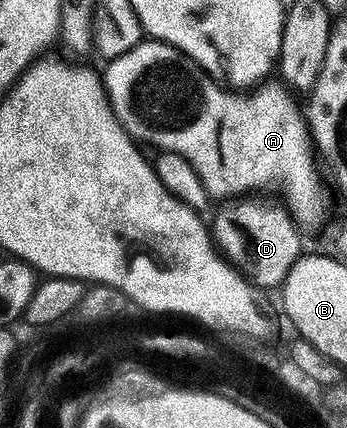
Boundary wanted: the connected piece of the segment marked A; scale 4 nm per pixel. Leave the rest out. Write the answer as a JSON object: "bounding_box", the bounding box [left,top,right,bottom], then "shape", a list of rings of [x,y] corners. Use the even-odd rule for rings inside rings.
{"bounding_box":[101,38,329,229],"shape":[[[154,38],[144,39],[136,48],[129,50],[129,54],[121,54],[116,60],[110,61],[106,67],[107,69],[102,69],[101,72],[103,89],[107,92],[107,100],[115,110],[115,117],[118,118],[119,125],[136,142],[142,142],[144,145],[146,145],[145,143],[156,144],[156,149],[181,154],[181,158],[188,160],[193,166],[193,170],[197,170],[197,178],[201,178],[207,195],[212,201],[221,200],[219,202],[231,202],[236,198],[246,197],[248,194],[266,193],[266,188],[280,188],[283,191],[283,197],[281,197],[282,203],[290,213],[292,220],[295,221],[300,229],[315,228],[322,222],[327,214],[327,192],[329,196],[329,188],[325,183],[324,177],[321,175],[320,165],[317,163],[317,153],[311,142],[311,131],[307,128],[304,109],[302,107],[298,108],[295,105],[294,98],[296,99],[296,97],[282,83],[276,82],[276,84],[271,84],[272,82],[263,82],[246,94],[239,90],[228,90],[219,81],[212,80],[184,52],[178,52],[173,45],[164,44]]]}

